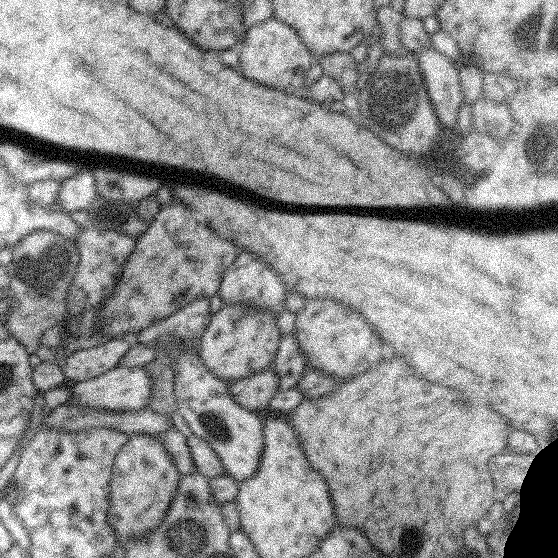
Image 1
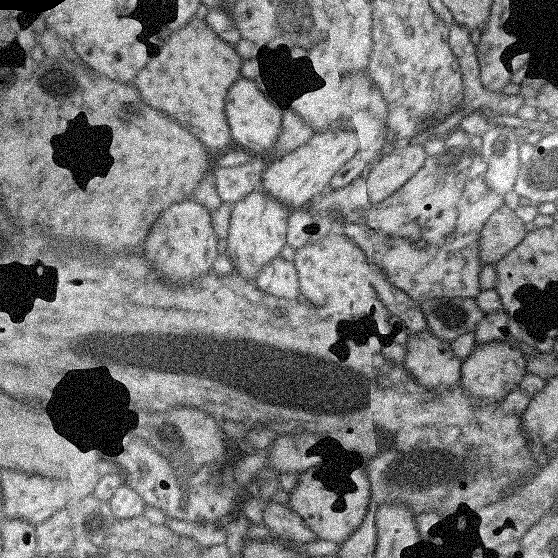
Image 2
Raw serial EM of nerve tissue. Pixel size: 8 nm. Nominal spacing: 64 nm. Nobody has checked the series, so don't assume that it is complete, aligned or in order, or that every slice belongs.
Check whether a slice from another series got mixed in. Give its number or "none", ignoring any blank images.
none

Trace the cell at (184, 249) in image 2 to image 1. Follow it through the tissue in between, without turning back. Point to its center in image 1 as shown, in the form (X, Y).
(336, 338)

